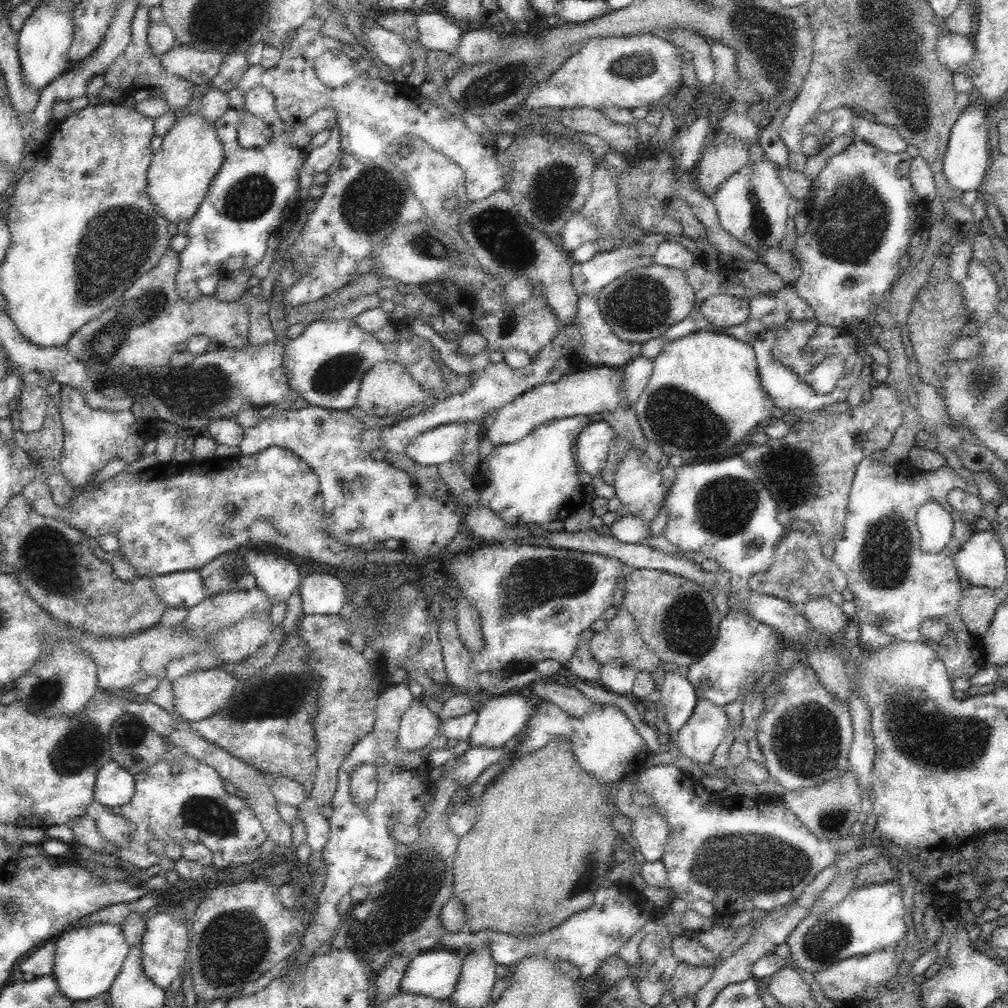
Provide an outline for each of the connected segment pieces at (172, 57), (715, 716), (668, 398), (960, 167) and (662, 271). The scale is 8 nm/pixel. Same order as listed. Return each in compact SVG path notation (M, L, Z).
M177 43L161 56L162 67L170 74L190 80L194 85L210 84L221 68L223 55L198 51Z
M699 696L692 716L677 732L677 748L682 756L706 768L714 750L725 737L729 719L721 706Z
M710 330L692 332L688 336L668 341L662 352L653 359L653 370L648 386L638 397L634 407L644 436L654 440L669 457L678 454L686 464L696 458L712 458L724 454L738 444L746 432L752 432L763 419L772 417L775 404L762 390L757 356L753 346L732 335L715 333Z
M968 106L961 112L957 123L952 127L948 142L948 150L943 160L943 173L948 183L959 193L968 190L981 191L986 172L989 171L990 150L989 134L986 127L986 106Z
M652 263L646 267L630 269L624 276L604 286L594 300L598 302L603 319L620 340L631 343L639 342L643 345L660 337L664 330L687 316L695 306L695 290L688 282L686 273L682 269Z

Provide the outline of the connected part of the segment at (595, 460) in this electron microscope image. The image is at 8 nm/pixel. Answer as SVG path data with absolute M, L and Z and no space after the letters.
M602 422L588 423L580 432L577 443L577 455L584 472L591 476L601 474L609 455L609 446L614 438L610 424Z

